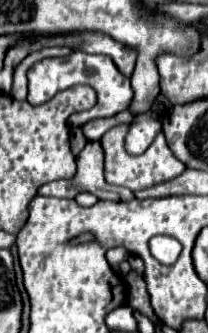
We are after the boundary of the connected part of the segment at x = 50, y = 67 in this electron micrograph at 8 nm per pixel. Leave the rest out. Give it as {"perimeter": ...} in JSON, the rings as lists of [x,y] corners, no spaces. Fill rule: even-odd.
{"perimeter":[[[72,52],[70,56],[64,58],[46,58],[36,62],[30,70],[28,70],[28,102],[38,106],[48,102],[50,98],[54,98],[58,92],[68,90],[76,84],[88,84],[96,90],[98,102],[94,108],[86,110],[86,112],[78,112],[72,116],[72,126],[82,126],[88,120],[94,118],[102,118],[102,116],[114,116],[116,112],[122,112],[128,108],[128,104],[132,102],[132,86],[130,86],[130,78],[122,76],[120,70],[116,68],[116,64],[112,60],[108,60],[108,56],[102,54],[86,54],[86,52]]]}

